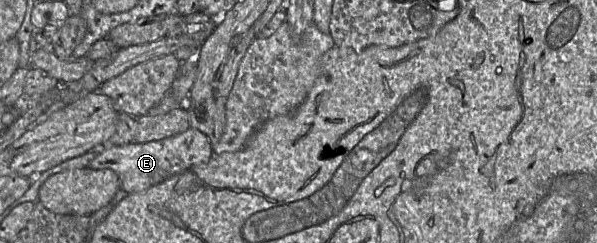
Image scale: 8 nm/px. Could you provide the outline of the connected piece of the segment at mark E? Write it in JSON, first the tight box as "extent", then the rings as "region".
{"extent":[89,127,213,194],"region":[[[190,127],[182,133],[162,140],[145,143],[131,142],[124,145],[103,145],[103,148],[98,150],[97,156],[89,163],[89,167],[96,170],[110,169],[114,171],[119,177],[120,188],[125,190],[128,194],[132,194],[146,190],[193,166],[206,163],[213,154],[212,143],[208,136],[200,130]]]}

